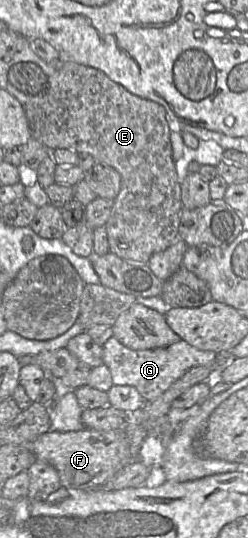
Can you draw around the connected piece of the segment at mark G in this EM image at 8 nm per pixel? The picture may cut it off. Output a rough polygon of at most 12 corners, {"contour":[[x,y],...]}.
{"contour":[[114,336],[103,344],[113,384],[158,398],[214,351],[183,339],[132,350]]}

